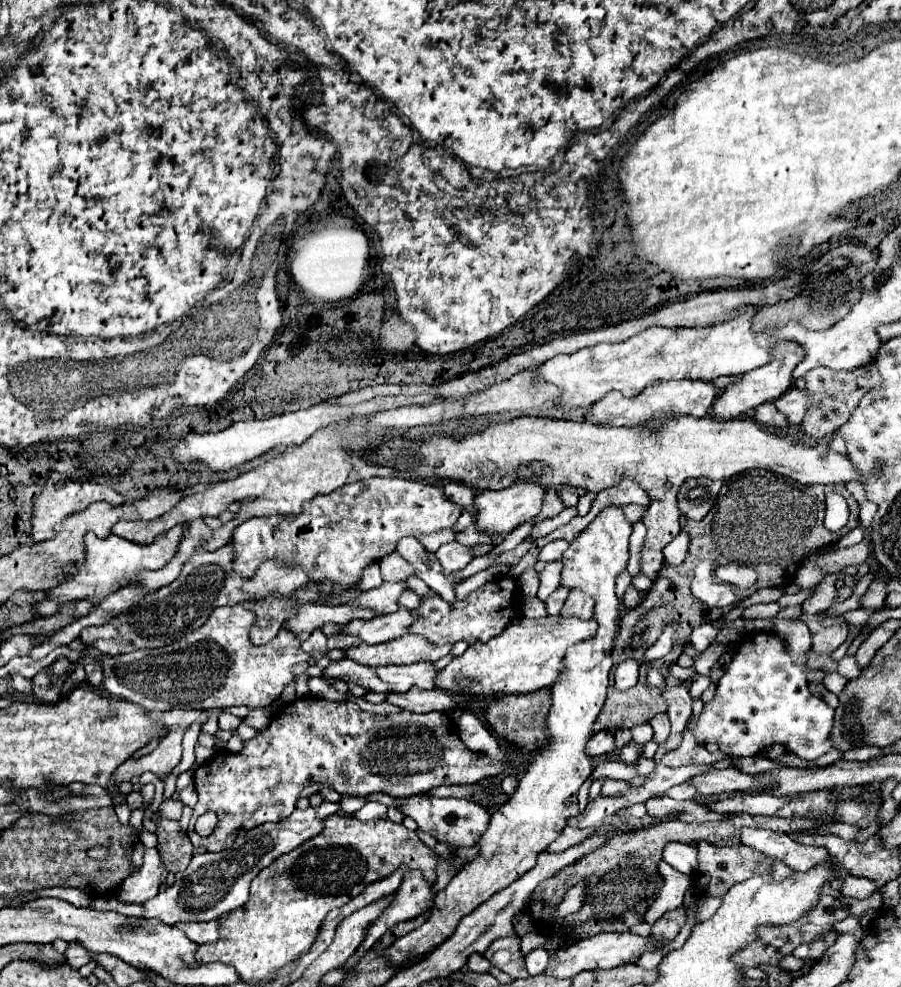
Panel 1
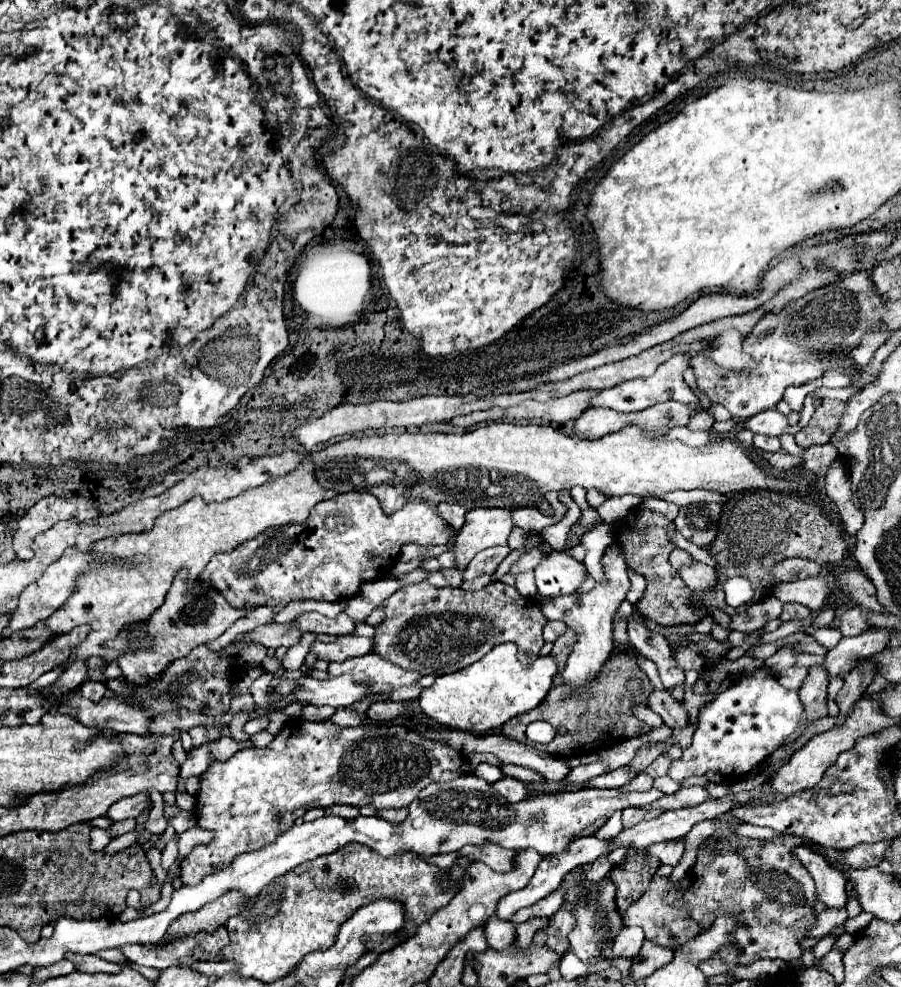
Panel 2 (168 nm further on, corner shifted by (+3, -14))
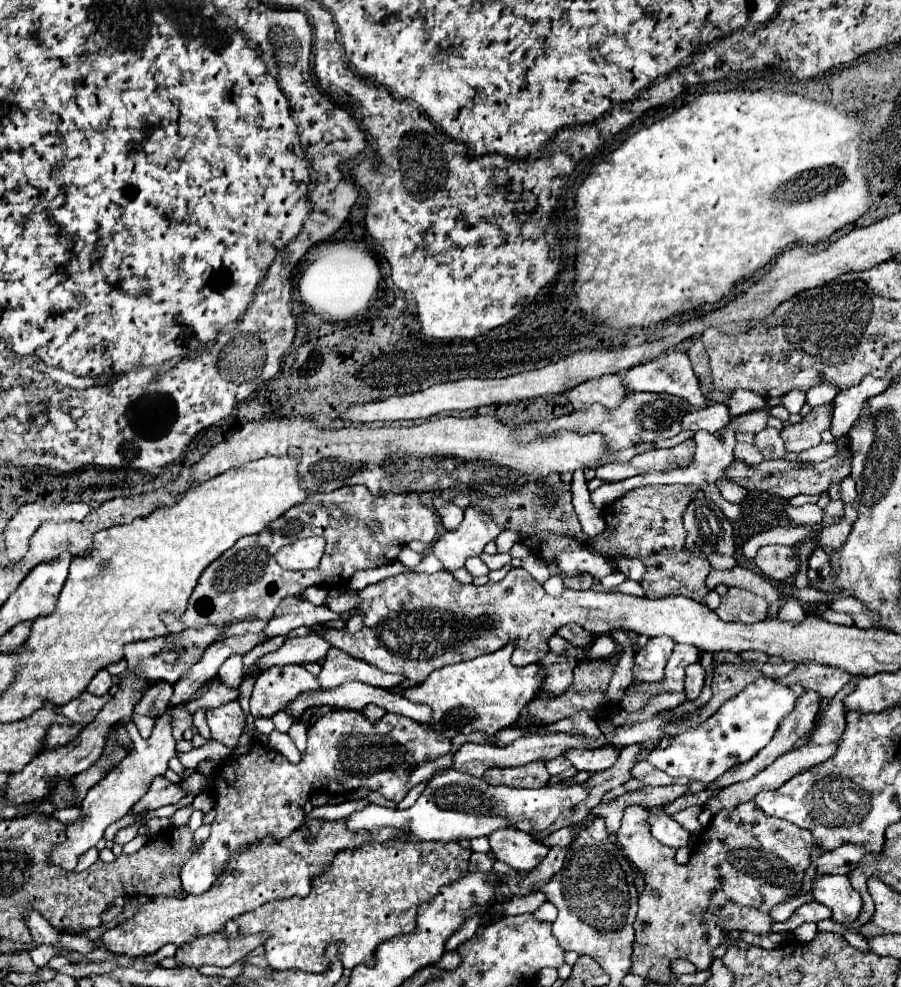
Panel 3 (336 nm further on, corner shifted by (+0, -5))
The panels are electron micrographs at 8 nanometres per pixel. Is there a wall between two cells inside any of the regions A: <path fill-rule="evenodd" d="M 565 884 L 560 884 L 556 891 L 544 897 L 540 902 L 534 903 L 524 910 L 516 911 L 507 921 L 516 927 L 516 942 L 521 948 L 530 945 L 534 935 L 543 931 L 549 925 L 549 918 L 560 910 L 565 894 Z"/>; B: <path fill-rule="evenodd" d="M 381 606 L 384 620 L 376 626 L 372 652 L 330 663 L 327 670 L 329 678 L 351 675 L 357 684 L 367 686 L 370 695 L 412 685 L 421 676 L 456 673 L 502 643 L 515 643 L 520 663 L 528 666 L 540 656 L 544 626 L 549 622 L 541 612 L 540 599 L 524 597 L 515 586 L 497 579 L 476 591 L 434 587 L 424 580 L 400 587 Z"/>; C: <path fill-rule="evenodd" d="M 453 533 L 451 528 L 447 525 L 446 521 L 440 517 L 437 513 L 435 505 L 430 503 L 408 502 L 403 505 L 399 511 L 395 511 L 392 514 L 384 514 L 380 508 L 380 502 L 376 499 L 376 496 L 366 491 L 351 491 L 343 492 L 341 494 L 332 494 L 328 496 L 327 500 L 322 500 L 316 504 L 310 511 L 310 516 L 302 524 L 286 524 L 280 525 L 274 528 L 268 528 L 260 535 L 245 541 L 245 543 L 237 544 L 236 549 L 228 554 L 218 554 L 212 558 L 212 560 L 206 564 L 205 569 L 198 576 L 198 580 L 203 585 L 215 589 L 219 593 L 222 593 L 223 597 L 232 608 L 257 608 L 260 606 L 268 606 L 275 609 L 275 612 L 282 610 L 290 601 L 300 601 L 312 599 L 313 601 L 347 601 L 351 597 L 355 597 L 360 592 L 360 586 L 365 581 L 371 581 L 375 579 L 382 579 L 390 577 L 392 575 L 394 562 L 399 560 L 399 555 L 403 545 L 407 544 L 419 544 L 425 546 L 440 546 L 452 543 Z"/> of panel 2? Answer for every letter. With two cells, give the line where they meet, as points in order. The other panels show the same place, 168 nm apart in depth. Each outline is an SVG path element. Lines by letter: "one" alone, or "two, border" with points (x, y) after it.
A: two, border (548, 918), (546, 916), (533, 917), (517, 926)
B: two, border (370, 652), (379, 654), (396, 665), (421, 675)
C: one

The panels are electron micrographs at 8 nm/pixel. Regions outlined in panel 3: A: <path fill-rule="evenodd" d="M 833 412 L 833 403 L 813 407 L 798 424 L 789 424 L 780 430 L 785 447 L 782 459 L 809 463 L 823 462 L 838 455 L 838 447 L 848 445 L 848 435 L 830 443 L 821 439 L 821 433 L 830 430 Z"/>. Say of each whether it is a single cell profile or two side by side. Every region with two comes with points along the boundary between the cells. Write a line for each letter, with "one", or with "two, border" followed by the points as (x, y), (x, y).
A: two, border (821, 440), (817, 445), (798, 452), (785, 451)

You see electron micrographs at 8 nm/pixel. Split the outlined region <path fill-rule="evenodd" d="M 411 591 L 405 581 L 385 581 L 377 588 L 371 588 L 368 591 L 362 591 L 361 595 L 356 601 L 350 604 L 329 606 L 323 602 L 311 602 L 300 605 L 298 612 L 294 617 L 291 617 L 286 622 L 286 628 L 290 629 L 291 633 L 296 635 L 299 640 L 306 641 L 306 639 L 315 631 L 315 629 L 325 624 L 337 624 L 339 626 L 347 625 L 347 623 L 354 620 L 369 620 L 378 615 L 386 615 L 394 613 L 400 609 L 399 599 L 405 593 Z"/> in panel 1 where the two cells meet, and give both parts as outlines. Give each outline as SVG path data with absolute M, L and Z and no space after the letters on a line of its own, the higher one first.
M385 581L377 588L362 591L356 601L350 602L352 606L372 609L378 615L394 613L400 609L399 599L405 593L411 591L405 581Z
M311 602L300 605L295 616L286 622L286 628L304 642L315 629L325 624L342 626L354 620L369 620L374 617L376 613L364 607L351 604L329 606L323 602Z

